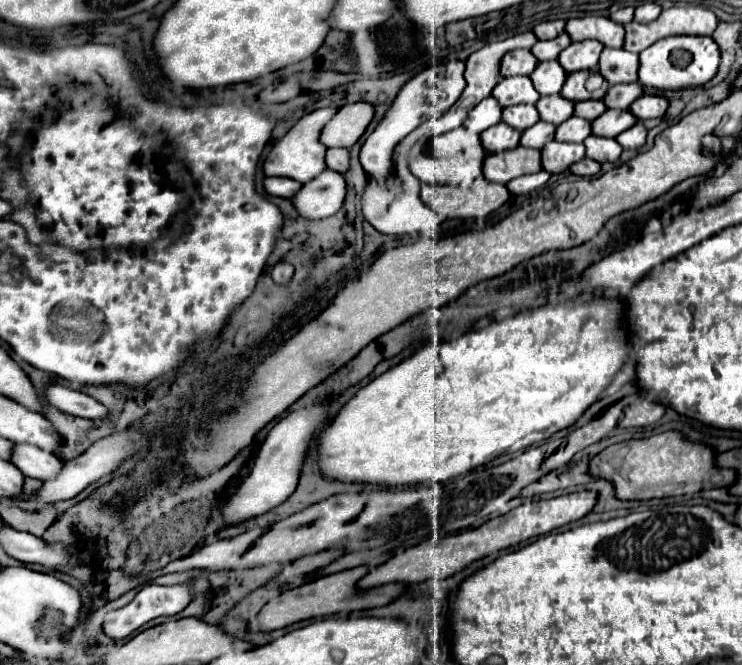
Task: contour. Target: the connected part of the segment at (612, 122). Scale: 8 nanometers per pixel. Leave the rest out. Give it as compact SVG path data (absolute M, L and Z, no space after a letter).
M606 109L600 117L592 121L592 135L616 137L632 127L636 121L638 119L628 109Z

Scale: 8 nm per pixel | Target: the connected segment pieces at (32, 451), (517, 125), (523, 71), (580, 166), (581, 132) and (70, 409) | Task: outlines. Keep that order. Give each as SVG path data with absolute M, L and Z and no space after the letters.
M14 443L12 463L26 477L34 477L40 481L54 477L62 469L62 461L54 453L48 453L36 445L24 445L24 443Z
M514 105L514 107L506 107L502 111L502 121L518 131L532 127L538 119L540 117L536 111L536 105Z
M514 49L508 51L500 61L500 75L512 77L512 75L530 75L536 69L536 57L530 49Z
M584 157L584 159L580 159L578 163L572 163L572 165L570 165L570 171L572 171L574 175L580 175L580 177L592 177L592 175L596 175L596 173L600 171L600 163Z
M570 117L568 121L560 123L556 127L556 141L572 141L572 143L582 143L590 135L590 121L580 119L580 117Z
M58 383L50 385L46 389L46 401L64 411L64 413L70 413L70 415L76 415L76 417L86 417L86 419L104 419L108 415L106 407L100 405L96 399L92 399L90 395L86 393L80 393L80 391L74 391L74 389L68 389L68 387L62 387Z

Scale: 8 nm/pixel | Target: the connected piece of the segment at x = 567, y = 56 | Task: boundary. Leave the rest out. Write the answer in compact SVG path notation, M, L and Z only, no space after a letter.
M580 41L580 43L570 43L558 57L560 65L564 67L566 73L580 71L580 69L592 69L598 65L600 51L604 47L598 41Z

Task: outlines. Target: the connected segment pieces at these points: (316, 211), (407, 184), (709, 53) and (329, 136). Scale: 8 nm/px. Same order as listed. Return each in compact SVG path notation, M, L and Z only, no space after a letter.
M322 171L292 197L292 205L304 219L332 217L344 203L346 181L336 171Z
M398 145L396 153L394 153L394 165L396 165L396 177L400 181L400 193L394 195L390 191L384 191L380 187L372 187L368 185L362 193L362 213L364 213L364 219L380 233L386 233L386 235L410 235L410 233L420 233L420 231L426 231L426 229L436 229L444 217L434 213L420 197L420 181L410 173L408 165L406 165L406 147L404 145Z
M666 37L664 41L656 41L648 49L640 53L638 81L646 87L656 89L684 89L684 87L700 87L710 81L720 65L720 51L712 37Z
M350 103L336 111L336 115L324 125L320 143L326 147L350 147L354 145L374 117L370 103Z

